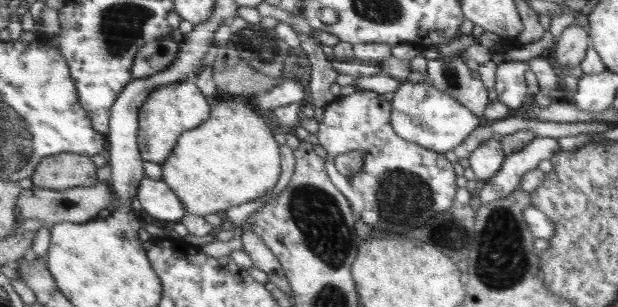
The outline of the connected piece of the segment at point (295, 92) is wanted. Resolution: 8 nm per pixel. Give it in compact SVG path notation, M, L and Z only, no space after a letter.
M286 79L280 85L274 85L270 91L258 96L256 104L260 108L260 112L268 112L276 107L293 102L306 103L307 95L306 88L298 81Z

